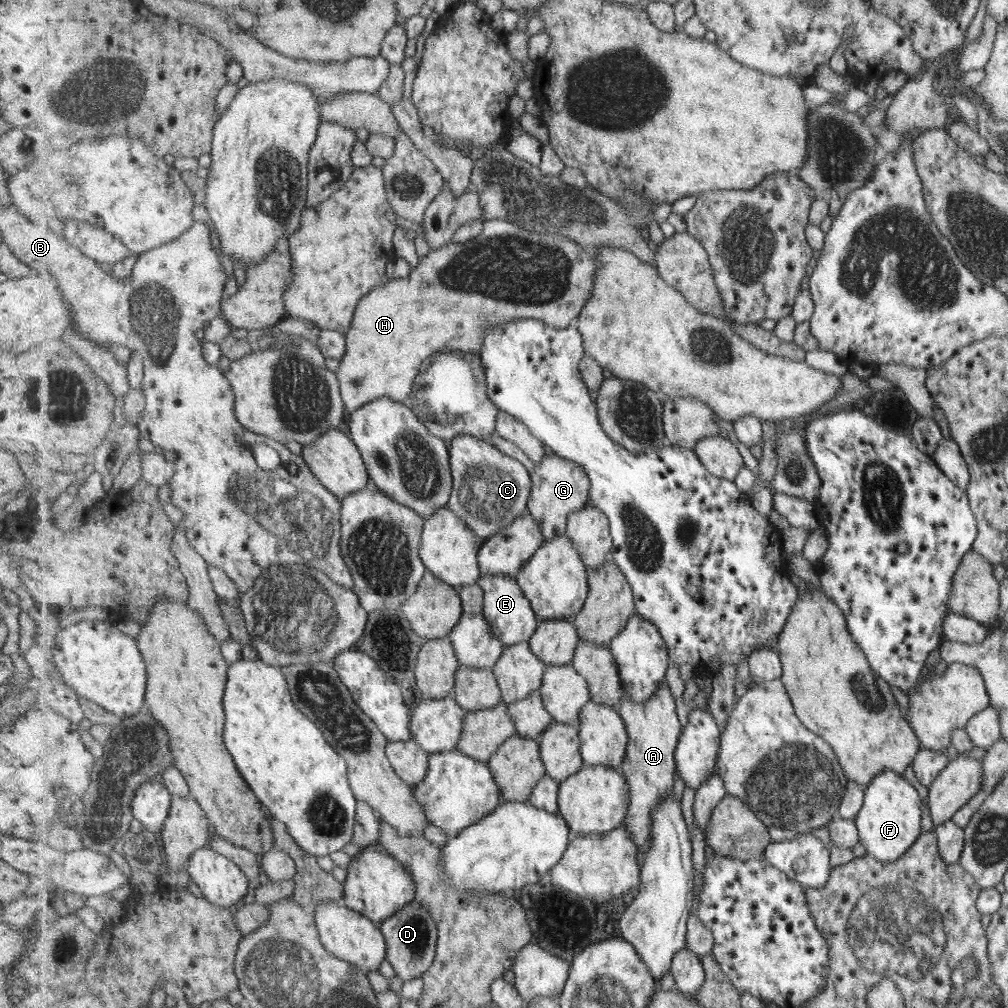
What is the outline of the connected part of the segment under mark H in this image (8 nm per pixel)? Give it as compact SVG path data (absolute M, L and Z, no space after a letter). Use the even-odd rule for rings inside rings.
M488 218L481 235L473 240L451 242L434 249L422 257L406 277L390 280L359 302L346 336L347 355L341 359L336 371L347 412L352 414L365 404L382 398L406 403L424 363L438 353L451 350L480 352L488 328L503 327L525 318L543 320L559 330L575 325L595 288L595 276L599 272L597 249L583 247L562 233L535 232L498 218Z

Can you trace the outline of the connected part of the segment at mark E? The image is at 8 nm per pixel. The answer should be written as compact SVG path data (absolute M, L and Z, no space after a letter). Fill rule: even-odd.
M482 575L478 580L479 586L485 592L484 615L492 625L494 633L503 641L503 644L514 645L531 640L539 623L537 614L532 608L531 601L519 586L518 580L507 575Z

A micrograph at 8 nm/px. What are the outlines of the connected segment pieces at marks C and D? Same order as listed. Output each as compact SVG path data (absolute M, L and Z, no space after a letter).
M457 435L449 445L455 485L447 506L466 520L475 533L483 536L483 541L487 541L489 536L503 531L503 528L513 524L519 515L527 512L534 486L531 471L489 440L481 440L473 435Z
M418 899L407 903L390 919L382 921L380 928L387 941L386 960L403 981L422 977L432 967L438 951L438 922Z

